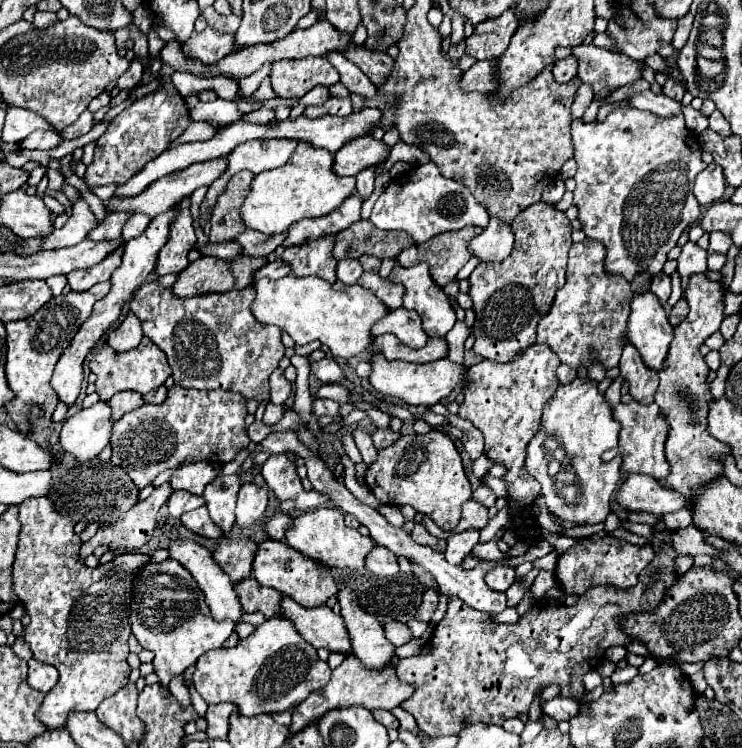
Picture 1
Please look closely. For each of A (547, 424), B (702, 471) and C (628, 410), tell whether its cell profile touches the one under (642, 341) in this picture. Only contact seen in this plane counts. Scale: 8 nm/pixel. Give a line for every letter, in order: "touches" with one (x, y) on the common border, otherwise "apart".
A: apart
B: touches (667, 352)
C: apart

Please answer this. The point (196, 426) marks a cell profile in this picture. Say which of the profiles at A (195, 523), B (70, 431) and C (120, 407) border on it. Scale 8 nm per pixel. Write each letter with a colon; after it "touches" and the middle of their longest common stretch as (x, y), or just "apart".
A: apart
B: touches (112, 432)
C: touches (129, 411)

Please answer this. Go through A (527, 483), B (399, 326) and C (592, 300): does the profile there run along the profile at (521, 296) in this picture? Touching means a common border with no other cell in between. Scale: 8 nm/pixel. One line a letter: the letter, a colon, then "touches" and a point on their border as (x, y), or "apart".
A: touches (507, 362)
B: apart
C: touches (555, 293)

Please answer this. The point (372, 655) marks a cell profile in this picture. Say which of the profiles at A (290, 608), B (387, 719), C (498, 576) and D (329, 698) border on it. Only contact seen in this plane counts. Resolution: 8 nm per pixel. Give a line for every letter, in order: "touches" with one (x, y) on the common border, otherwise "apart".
A: touches (347, 632)
B: apart
C: apart
D: touches (366, 665)

